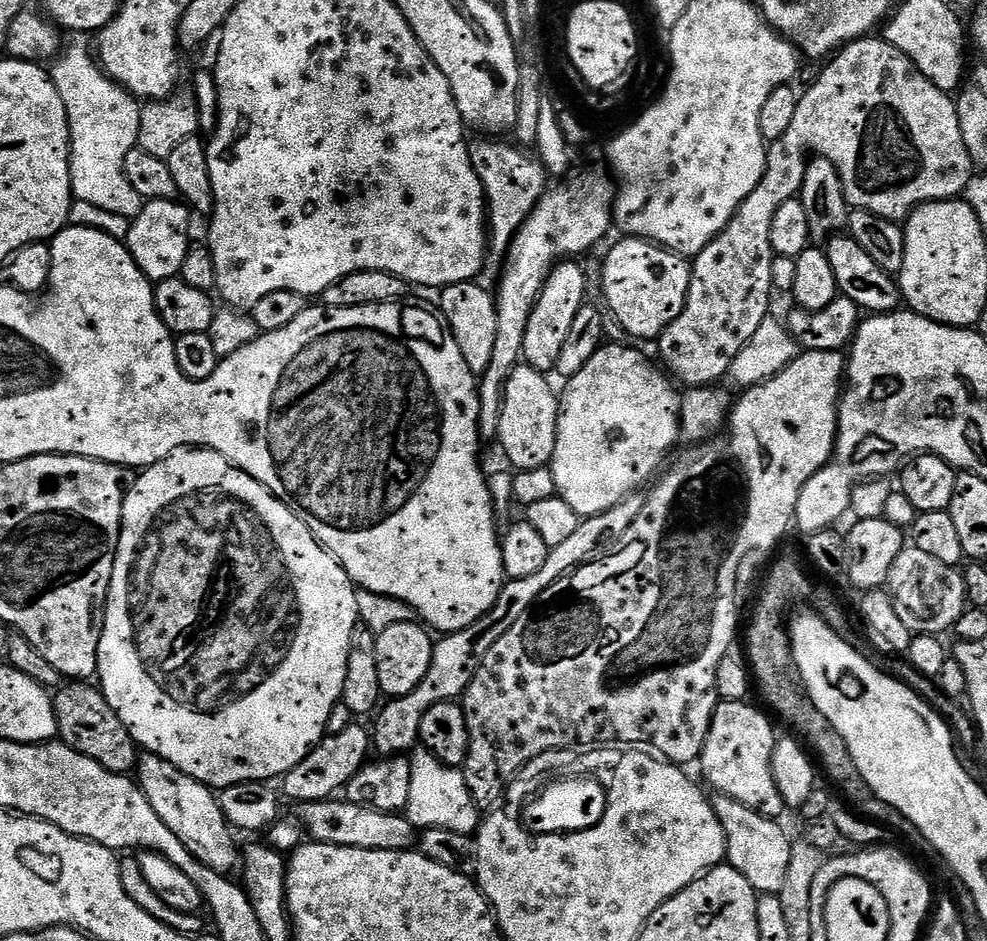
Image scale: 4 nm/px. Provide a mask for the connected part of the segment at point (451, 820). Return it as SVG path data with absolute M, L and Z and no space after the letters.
M423 750L413 751L410 759L412 777L410 802L406 809L408 821L418 830L437 828L471 837L480 826L482 812L466 786L463 771L451 764L443 764L437 756Z

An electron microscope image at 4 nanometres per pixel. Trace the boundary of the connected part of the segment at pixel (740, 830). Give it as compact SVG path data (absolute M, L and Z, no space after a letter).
M716 794L711 797L711 801L718 822L722 822L728 847L727 863L734 870L738 870L738 874L742 874L742 878L746 878L746 882L750 882L750 886L757 893L779 894L786 882L793 843L784 833L783 826L773 817L758 814L728 796Z

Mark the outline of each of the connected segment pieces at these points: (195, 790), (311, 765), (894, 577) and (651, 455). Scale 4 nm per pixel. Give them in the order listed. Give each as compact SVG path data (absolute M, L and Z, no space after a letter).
M144 752L137 759L134 776L150 806L154 806L158 818L166 822L166 827L180 839L186 850L190 850L194 859L227 877L233 875L235 868L237 871L241 867L242 852L239 847L236 849L236 840L232 837L234 829L222 814L217 793L213 789L190 778L190 774L178 770L178 766L152 752Z
M353 722L342 730L342 734L333 736L325 735L324 739L313 748L298 766L294 766L289 772L283 773L284 780L283 795L296 800L297 805L318 802L319 800L333 799L337 794L343 793L348 784L354 778L354 774L360 772L366 761L369 759L370 752L370 732L363 728L363 723Z
M906 546L894 558L894 566L890 566L886 591L894 602L894 610L898 610L898 618L914 634L944 634L944 631L955 629L960 615L964 613L964 578L956 568L946 566L946 562L938 562L938 558L930 558L923 550Z
M605 343L594 354L594 358L590 358L590 362L586 362L586 366L582 366L582 370L578 370L578 374L574 374L567 381L568 384L562 388L562 395L559 397L560 413L558 414L558 426L556 427L556 445L554 446L554 454L552 455L551 469L554 474L554 482L556 483L556 495L560 496L566 502L570 502L571 508L581 516L597 516L606 510L610 510L610 506L618 506L618 502L622 502L627 496L639 493L640 487L651 478L657 475L656 470L660 463L664 460L664 455L671 450L676 439L681 439L680 431L680 401L681 393L676 393L677 385L655 363L651 364L642 353L636 348L627 348L627 343Z

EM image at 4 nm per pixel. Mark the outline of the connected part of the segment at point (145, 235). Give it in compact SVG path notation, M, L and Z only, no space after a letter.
M179 199L149 200L128 225L126 247L142 274L153 282L175 280L188 253L188 216L190 212Z

